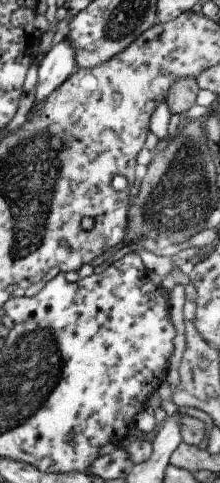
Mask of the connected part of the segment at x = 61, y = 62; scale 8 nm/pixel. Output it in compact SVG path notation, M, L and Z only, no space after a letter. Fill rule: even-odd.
M64 39L55 45L38 65L38 81L35 89L36 100L33 107L40 104L77 70L74 49Z

